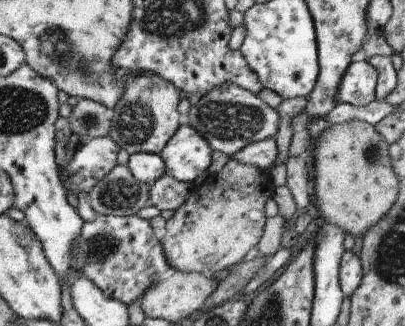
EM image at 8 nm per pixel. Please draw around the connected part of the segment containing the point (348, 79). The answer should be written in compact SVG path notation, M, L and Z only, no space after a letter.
M360 57L354 58L339 81L335 105L365 107L374 101L376 81L377 71Z

